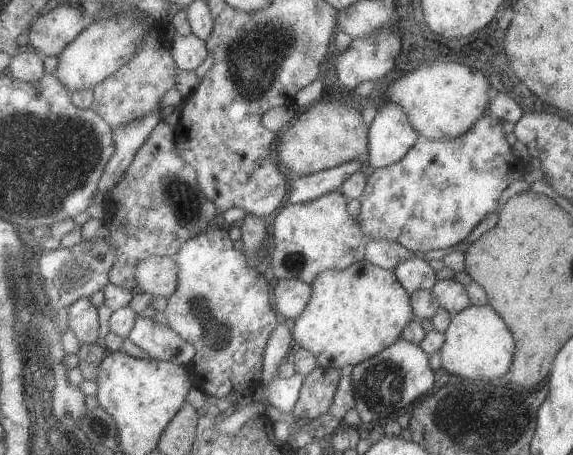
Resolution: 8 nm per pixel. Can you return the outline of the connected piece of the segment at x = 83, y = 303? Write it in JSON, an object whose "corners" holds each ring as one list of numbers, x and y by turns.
{"corners":[[82,297,69,308,68,326,74,329,83,343,94,344,100,338,100,316,98,307,90,297]]}

